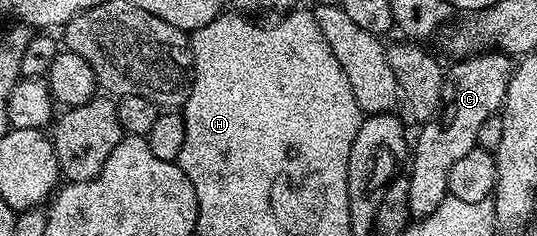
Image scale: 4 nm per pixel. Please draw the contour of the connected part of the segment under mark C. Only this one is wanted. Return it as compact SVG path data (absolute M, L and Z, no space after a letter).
M498 49L480 51L474 55L468 55L455 61L452 67L448 66L443 81L443 104L439 106L436 115L426 120L416 141L413 155L413 169L408 172L409 183L409 207L414 218L427 218L441 205L441 201L448 198L449 169L465 157L477 146L477 132L481 130L481 124L488 117L493 117L503 106L503 98L507 92L507 86L511 80L513 59L510 55L503 54Z

